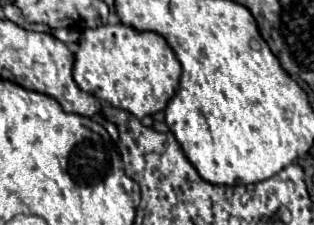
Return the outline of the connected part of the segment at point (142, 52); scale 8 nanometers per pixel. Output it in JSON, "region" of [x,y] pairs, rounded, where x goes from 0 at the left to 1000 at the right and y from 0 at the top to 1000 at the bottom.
{"region":[[[331,107],[299,133],[261,133],[248,222],[236,231],[229,338],[255,400],[306,427],[325,453],[344,453],[363,480],[389,480],[452,533],[459,516],[484,516],[522,489],[541,436],[554,427],[573,356],[573,276],[561,267],[548,213],[516,160],[490,142],[433,142],[395,107]]]}

